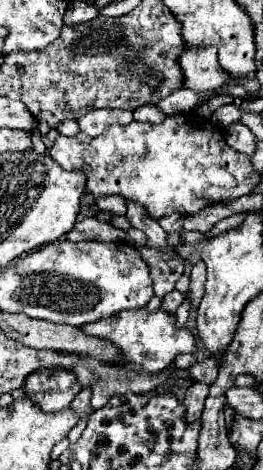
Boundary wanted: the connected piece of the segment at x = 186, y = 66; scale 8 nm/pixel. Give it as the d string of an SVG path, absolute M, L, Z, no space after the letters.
M214 47L188 49L178 57L178 63L184 73L184 87L194 91L208 91L228 81L228 75L222 71Z

